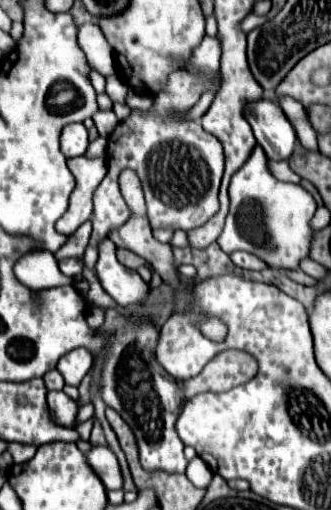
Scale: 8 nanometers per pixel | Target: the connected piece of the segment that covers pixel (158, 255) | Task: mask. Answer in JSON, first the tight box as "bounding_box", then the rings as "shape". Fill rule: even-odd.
{"bounding_box":[111,189,177,279],"shape":[[[143,189],[139,193],[131,193],[131,195],[133,197],[129,199],[129,209],[133,215],[121,229],[111,233],[111,241],[117,247],[127,247],[133,253],[137,253],[139,257],[147,259],[149,263],[153,263],[153,267],[157,271],[169,271],[169,279],[177,279],[169,245],[155,241],[151,235],[151,225],[145,219]]]}

